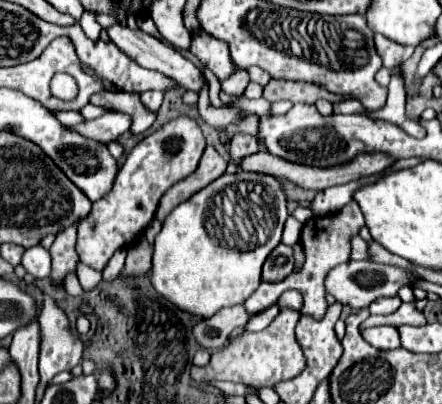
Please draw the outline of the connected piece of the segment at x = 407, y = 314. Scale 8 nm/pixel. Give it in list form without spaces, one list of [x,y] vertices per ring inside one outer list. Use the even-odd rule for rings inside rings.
[[[406,302],[406,304],[402,304],[394,314],[388,314],[388,316],[370,316],[366,322],[362,322],[360,330],[372,328],[372,326],[382,326],[382,324],[388,324],[388,326],[394,326],[394,328],[400,328],[400,326],[404,326],[404,324],[422,326],[422,324],[426,324],[426,318],[424,318],[424,314],[416,308],[414,302]]]

